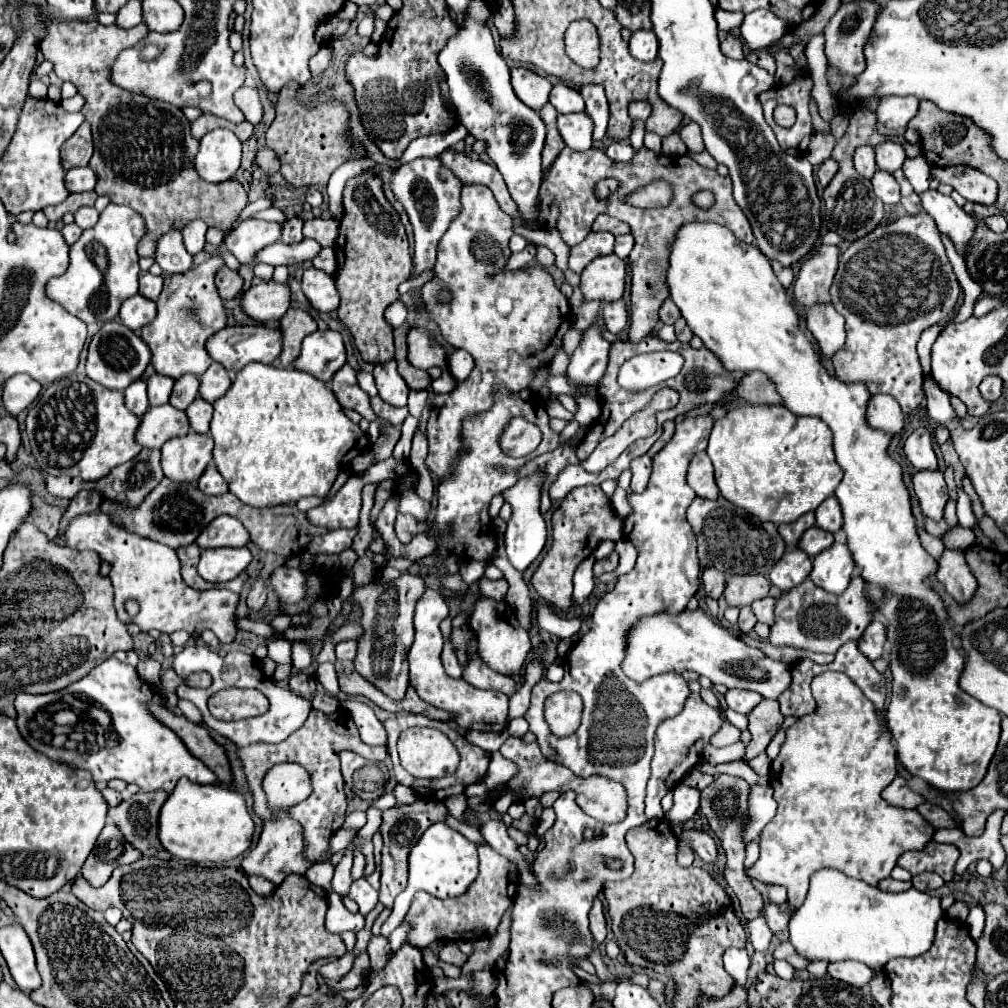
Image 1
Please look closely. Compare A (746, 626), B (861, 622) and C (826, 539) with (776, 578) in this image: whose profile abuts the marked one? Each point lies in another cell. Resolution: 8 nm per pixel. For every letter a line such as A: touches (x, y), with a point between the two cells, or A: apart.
A: apart
B: touches (796, 585)
C: touches (804, 552)

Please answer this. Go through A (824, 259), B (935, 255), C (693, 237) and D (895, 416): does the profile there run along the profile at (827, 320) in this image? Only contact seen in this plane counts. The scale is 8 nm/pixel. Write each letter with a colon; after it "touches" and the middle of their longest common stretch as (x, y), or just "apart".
A: touches (819, 304)
B: touches (844, 328)
C: touches (818, 353)
D: apart

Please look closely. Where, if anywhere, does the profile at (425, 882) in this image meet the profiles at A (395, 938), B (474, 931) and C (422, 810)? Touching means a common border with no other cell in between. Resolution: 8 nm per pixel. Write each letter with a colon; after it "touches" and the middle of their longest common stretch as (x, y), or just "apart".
A: touches (394, 929)
B: touches (448, 897)
C: touches (407, 859)

